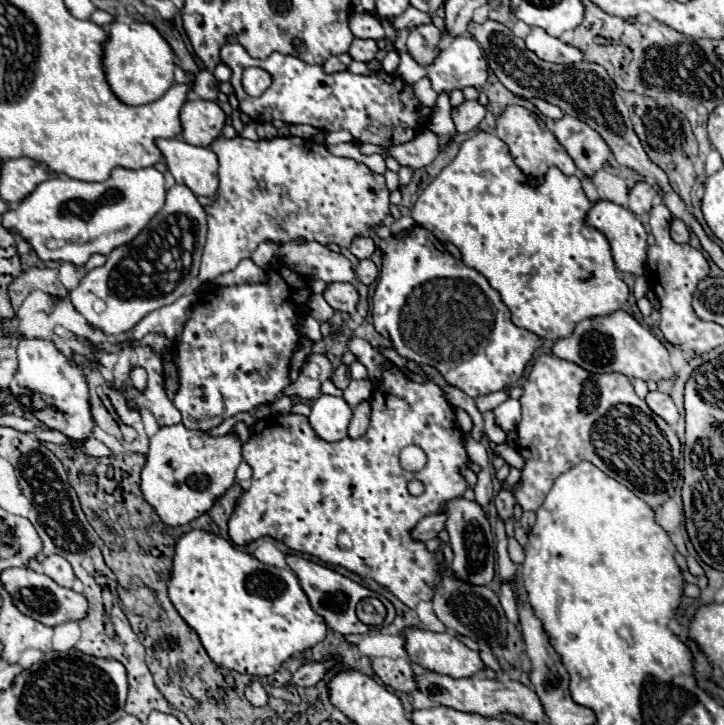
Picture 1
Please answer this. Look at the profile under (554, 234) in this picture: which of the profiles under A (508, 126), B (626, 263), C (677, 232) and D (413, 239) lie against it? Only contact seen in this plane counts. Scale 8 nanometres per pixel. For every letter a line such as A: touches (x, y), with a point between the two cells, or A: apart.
A: touches (512, 156)
B: touches (604, 237)
C: apart
D: touches (500, 299)

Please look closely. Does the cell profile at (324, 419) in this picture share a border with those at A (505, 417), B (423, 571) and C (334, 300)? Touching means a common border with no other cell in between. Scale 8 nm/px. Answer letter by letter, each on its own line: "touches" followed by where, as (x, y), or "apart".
A: apart
B: touches (321, 437)
C: apart

